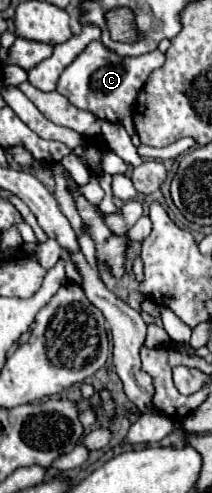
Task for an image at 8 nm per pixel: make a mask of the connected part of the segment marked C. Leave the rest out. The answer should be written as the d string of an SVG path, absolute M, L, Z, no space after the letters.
M96 40L96 42L90 42L84 48L84 52L60 74L56 92L66 96L70 104L74 104L76 108L88 110L102 120L122 122L126 116L132 114L136 96L142 90L148 76L152 74L152 70L160 68L164 60L166 58L160 50L154 50L136 58L122 58L116 52L104 48L100 40Z

